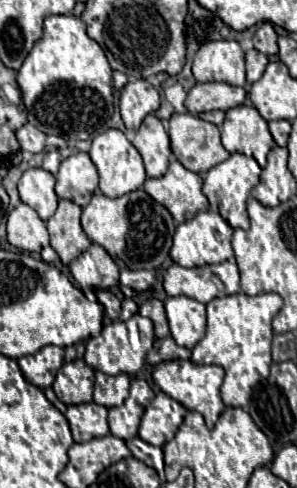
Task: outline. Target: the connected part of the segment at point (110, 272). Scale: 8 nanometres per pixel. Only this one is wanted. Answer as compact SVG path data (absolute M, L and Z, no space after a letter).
M92 243L88 251L70 263L70 273L90 301L96 301L96 291L110 289L120 283L118 265L98 243Z

